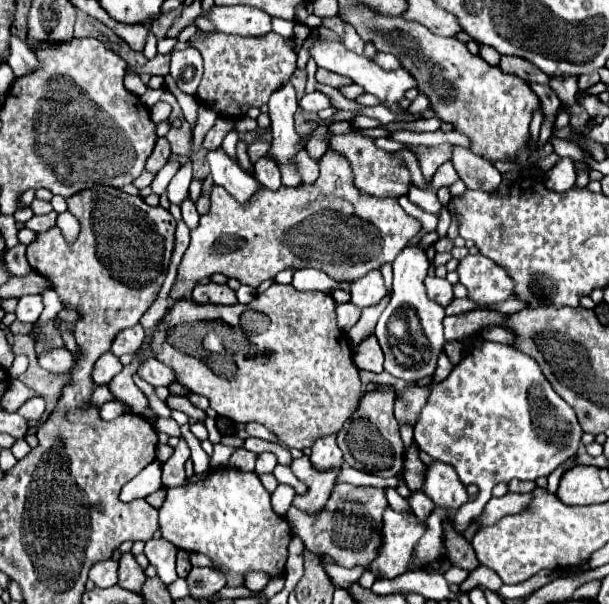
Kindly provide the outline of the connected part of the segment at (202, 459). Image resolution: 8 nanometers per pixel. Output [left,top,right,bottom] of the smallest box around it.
[181,423,209,473]

